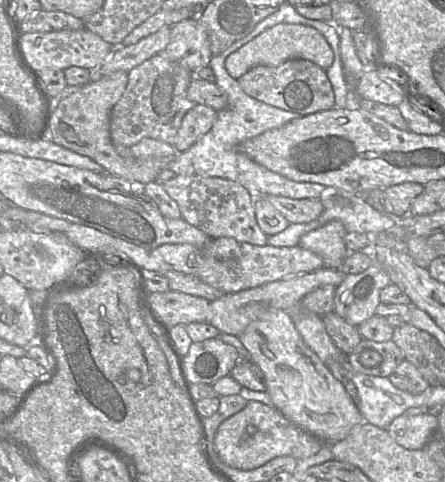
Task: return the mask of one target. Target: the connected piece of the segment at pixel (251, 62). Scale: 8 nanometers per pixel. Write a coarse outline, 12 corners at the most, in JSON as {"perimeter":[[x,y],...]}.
{"perimeter":[[277,24],[225,62],[239,79],[256,66],[305,59],[327,70],[334,53],[315,28]]}

